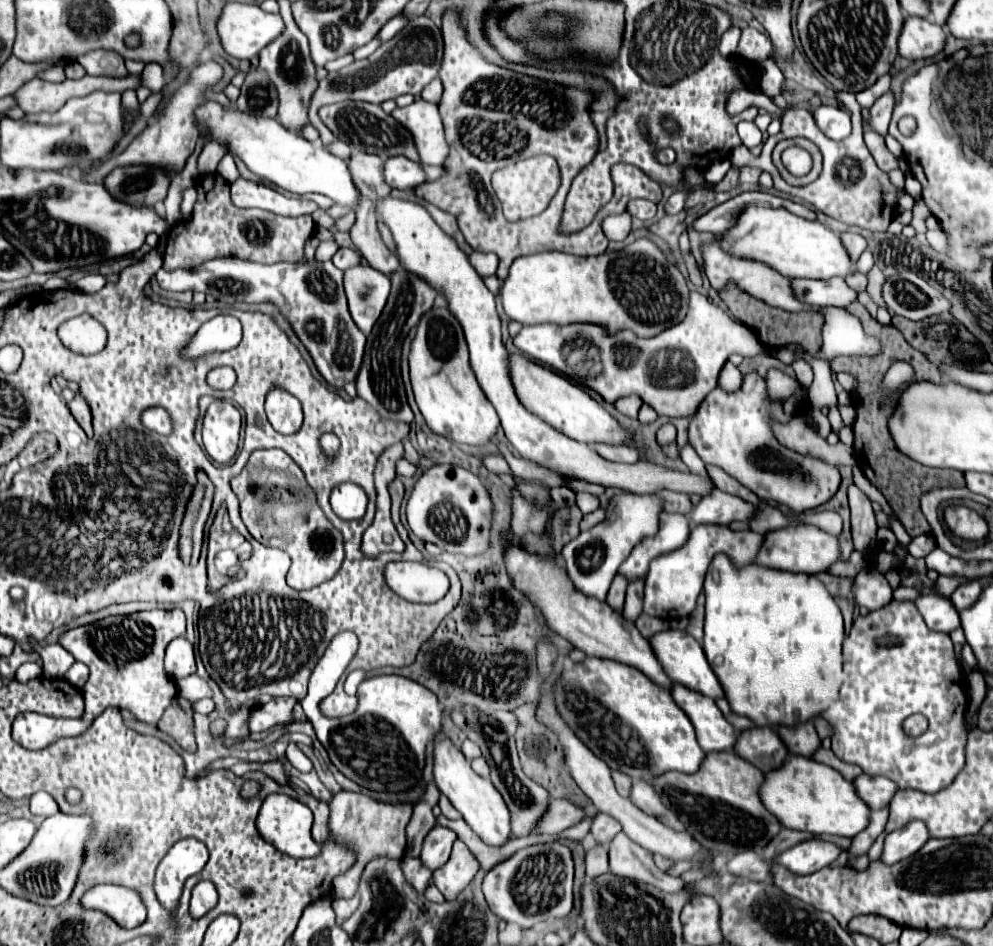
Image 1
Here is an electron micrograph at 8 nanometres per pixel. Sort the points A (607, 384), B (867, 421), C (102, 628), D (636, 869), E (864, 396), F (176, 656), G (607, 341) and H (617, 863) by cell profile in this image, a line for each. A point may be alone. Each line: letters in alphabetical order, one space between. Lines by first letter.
A G
B E
C
D H
F

